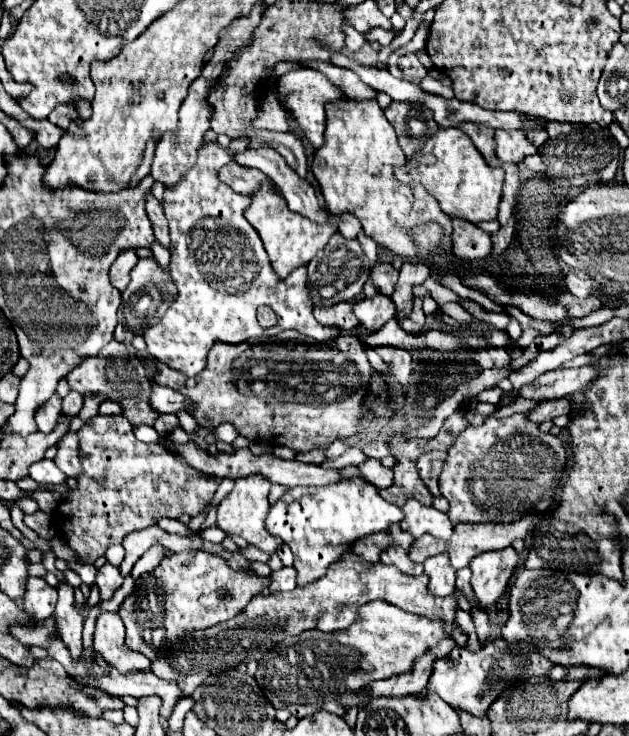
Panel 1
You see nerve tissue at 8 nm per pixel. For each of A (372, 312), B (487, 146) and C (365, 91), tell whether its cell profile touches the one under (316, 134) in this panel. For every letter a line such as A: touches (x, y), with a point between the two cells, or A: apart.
A: apart
B: apart
C: touches (327, 78)

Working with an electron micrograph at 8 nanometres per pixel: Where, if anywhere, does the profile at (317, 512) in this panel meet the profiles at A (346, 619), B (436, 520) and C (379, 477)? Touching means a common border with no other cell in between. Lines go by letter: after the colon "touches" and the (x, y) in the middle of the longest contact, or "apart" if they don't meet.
A: touches (326, 571)
B: touches (402, 517)
C: touches (364, 479)

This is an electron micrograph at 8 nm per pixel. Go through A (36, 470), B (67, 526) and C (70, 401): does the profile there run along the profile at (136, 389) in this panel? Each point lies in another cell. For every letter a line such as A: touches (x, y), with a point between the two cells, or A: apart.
A: apart
B: touches (127, 419)
C: touches (78, 392)

